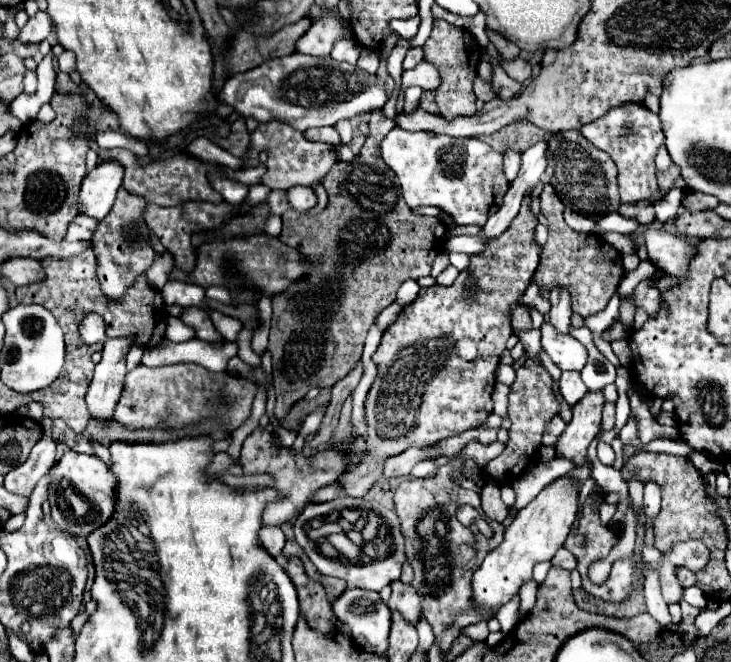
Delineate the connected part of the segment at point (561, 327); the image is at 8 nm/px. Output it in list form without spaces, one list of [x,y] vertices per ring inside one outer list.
[[[554,290],[550,294],[550,314],[548,314],[548,322],[556,328],[558,334],[568,334],[570,332],[570,294],[566,290]]]

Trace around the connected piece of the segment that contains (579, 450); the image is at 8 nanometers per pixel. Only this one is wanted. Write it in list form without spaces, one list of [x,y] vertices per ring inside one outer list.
[[[602,390],[588,392],[574,408],[574,418],[560,436],[556,450],[560,456],[572,458],[576,466],[580,466],[586,458],[586,450],[594,436],[600,430],[600,418],[602,418],[602,406],[604,406]]]

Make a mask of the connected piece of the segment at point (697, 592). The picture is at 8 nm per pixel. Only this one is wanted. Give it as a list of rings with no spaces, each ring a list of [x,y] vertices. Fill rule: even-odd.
[[[686,588],[684,590],[684,600],[688,602],[688,604],[692,604],[692,606],[696,606],[696,608],[706,608],[706,596],[704,596],[704,592],[700,590],[700,588]]]

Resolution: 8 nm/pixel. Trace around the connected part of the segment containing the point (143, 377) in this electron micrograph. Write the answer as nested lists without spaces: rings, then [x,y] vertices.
[[[170,364],[170,366],[138,366],[126,374],[126,388],[114,412],[114,420],[132,430],[140,428],[182,428],[202,420],[220,420],[226,432],[234,432],[250,418],[256,384],[230,374],[212,374],[200,364]]]

